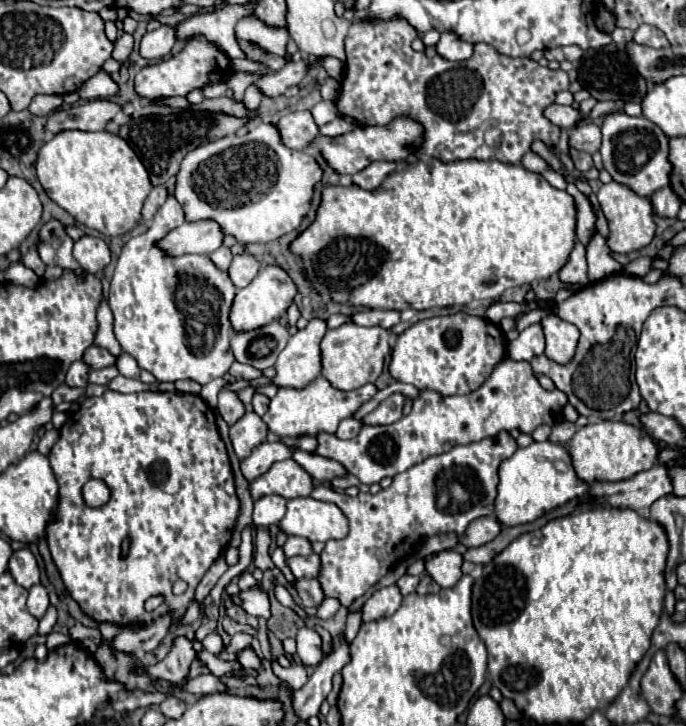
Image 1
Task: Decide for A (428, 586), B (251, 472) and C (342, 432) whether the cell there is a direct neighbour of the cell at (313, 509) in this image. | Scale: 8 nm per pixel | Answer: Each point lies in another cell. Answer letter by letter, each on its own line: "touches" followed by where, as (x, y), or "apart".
A: apart
B: apart
C: apart

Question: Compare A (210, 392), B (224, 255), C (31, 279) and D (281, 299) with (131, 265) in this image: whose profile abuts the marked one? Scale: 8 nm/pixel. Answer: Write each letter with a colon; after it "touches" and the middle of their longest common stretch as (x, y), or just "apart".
A: touches (210, 381)
B: touches (216, 265)
C: apart
D: touches (229, 310)

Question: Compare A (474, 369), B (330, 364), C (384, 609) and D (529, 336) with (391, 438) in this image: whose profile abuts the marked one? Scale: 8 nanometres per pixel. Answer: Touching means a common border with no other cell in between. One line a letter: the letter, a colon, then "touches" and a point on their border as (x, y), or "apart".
A: touches (462, 394)
B: apart
C: apart
D: touches (519, 360)

